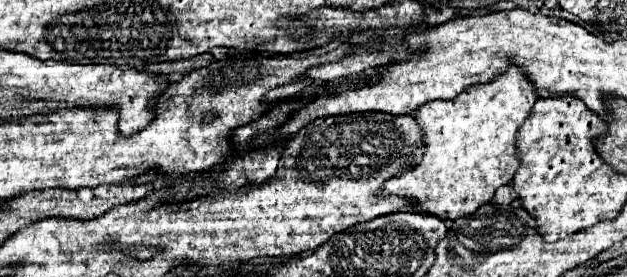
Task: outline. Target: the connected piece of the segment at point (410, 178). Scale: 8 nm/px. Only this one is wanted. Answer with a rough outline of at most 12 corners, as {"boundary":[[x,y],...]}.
{"boundary":[[508,65],[414,111],[426,153],[384,183],[458,219],[520,167],[538,95]]}

